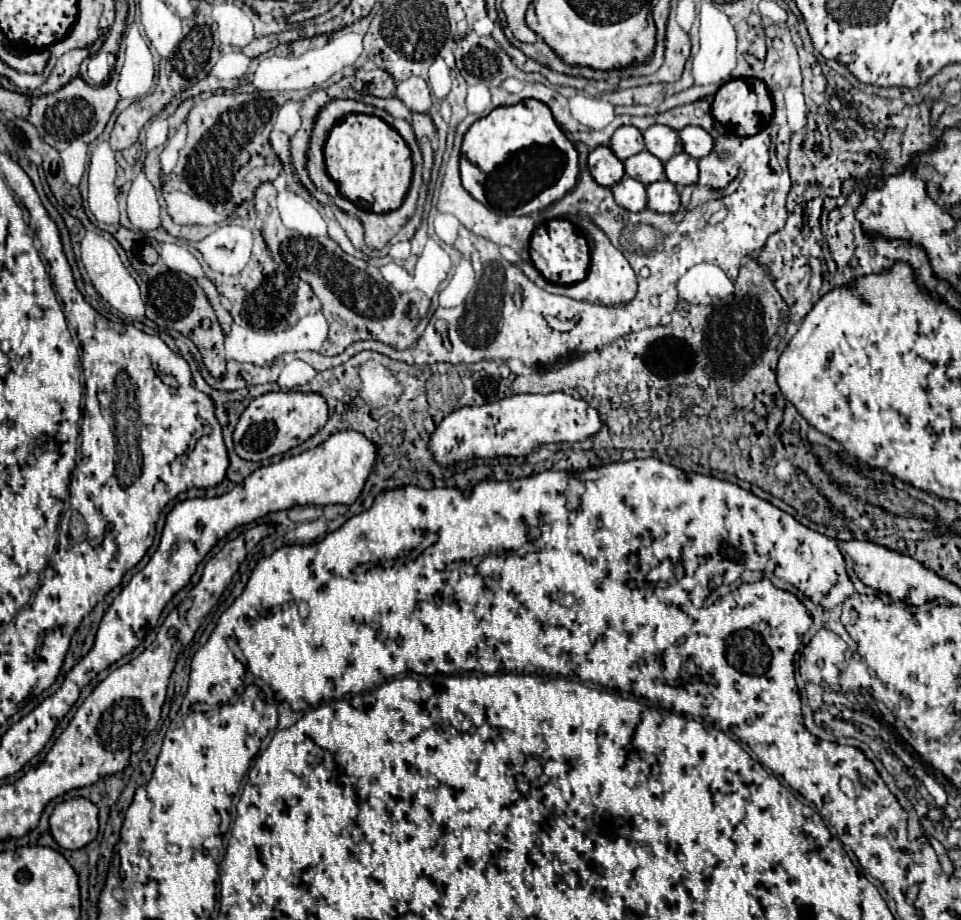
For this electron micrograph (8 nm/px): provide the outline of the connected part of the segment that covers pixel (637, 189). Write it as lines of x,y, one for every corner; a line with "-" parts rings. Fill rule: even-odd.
624,175
622,181
618,181
612,187
614,199
620,207
628,209
628,211
642,211
648,205
648,197
646,197
646,185
640,185
640,181

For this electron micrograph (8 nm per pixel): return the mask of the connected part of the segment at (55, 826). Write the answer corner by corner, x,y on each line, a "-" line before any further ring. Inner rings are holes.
70,799
50,815
50,833
64,849
82,849
98,835
98,807
88,799

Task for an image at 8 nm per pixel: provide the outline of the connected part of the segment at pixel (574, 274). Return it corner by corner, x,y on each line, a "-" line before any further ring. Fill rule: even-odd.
552,219
552,221
542,223
534,231
532,241
530,241
530,257
546,281
570,285
586,277
590,249
588,249
586,237
576,229
576,225
572,225
568,219

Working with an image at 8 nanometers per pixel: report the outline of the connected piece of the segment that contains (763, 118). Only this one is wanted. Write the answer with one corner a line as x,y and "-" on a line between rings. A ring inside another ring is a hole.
754,77
732,79
718,89
712,103
712,113
722,125
734,127
738,135
754,135
762,127
766,127
772,119
772,97
766,89
766,83
760,79
754,79

